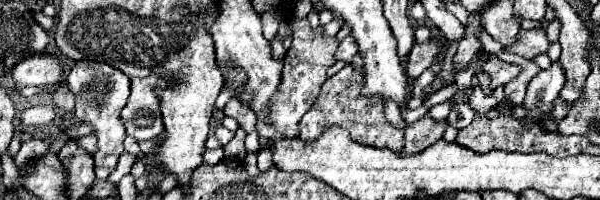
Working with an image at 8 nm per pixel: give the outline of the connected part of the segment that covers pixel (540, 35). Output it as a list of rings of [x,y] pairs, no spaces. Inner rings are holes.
[[[521,29],[515,43],[503,47],[503,51],[521,55],[525,59],[533,59],[535,55],[545,53],[547,47],[549,47],[549,41],[547,41],[543,29]]]

